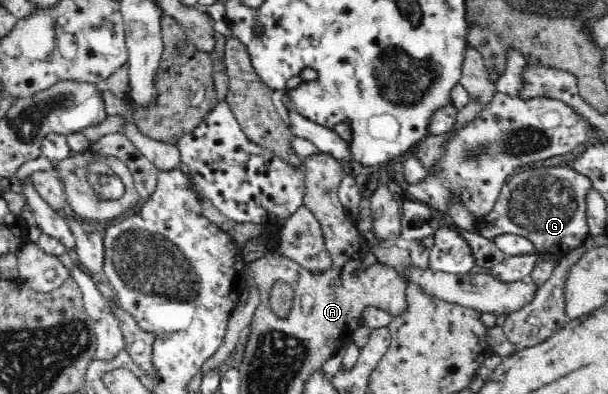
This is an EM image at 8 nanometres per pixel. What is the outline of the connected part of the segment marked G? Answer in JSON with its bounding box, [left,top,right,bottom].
[477,167,592,258]

